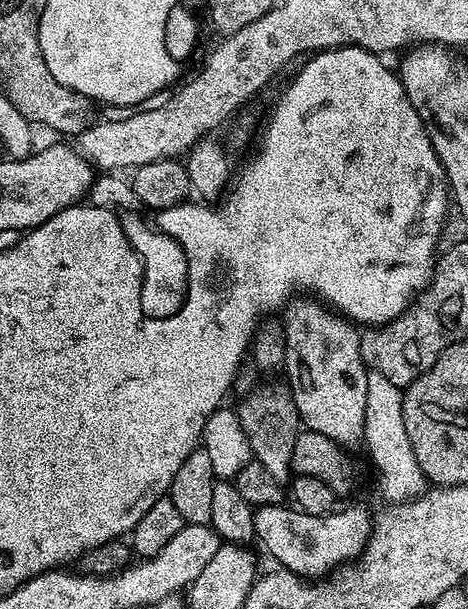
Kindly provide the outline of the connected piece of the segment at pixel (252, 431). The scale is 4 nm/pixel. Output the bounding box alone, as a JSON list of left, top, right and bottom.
[238,388,302,482]

